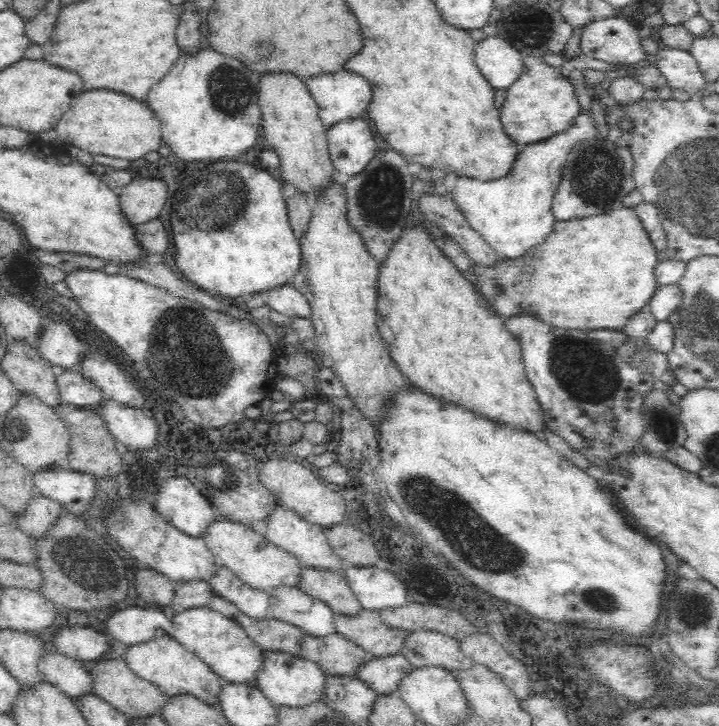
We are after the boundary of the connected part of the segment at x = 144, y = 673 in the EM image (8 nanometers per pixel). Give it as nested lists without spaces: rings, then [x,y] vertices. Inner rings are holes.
[[[160,633],[159,636],[146,642],[128,645],[122,657],[130,670],[133,670],[140,678],[164,688],[167,696],[190,693],[204,702],[217,705],[221,678],[204,661],[200,660],[198,655],[186,650],[184,645],[169,634]]]

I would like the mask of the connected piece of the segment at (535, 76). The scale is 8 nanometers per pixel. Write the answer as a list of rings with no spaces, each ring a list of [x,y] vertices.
[[[525,57],[520,78],[506,90],[500,118],[508,136],[517,143],[542,142],[565,133],[583,112],[574,94],[574,86],[557,68],[546,64],[540,57]]]

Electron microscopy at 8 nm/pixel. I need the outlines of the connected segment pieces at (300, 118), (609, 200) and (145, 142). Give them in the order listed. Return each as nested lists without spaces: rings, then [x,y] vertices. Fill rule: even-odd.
[[[264,72],[260,76],[260,86],[258,86],[258,104],[260,112],[262,112],[263,137],[266,140],[267,147],[273,148],[280,157],[278,169],[283,182],[293,184],[296,189],[300,189],[304,193],[314,191],[314,194],[316,194],[318,190],[330,182],[336,170],[331,163],[327,129],[320,120],[318,103],[310,93],[305,81],[298,78],[294,72]]]
[[[594,135],[577,142],[566,155],[561,177],[555,186],[551,211],[557,221],[579,219],[622,207],[622,200],[636,190],[634,157],[627,146],[616,145]]]
[[[92,90],[92,92],[84,92],[80,94],[70,110],[60,118],[56,132],[60,134],[60,142],[70,142],[82,150],[88,150],[92,154],[104,154],[104,156],[114,156],[114,158],[122,158],[126,160],[138,160],[142,156],[146,156],[152,150],[158,150],[160,142],[162,142],[161,122],[159,118],[146,104],[140,104],[136,100],[132,100],[126,94],[118,94],[118,92],[110,92],[110,90]]]

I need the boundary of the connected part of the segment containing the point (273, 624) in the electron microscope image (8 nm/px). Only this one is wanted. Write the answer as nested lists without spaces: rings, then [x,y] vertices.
[[[238,611],[233,618],[264,651],[277,650],[300,655],[298,641],[303,631],[298,626],[268,615],[252,617],[242,611]]]

